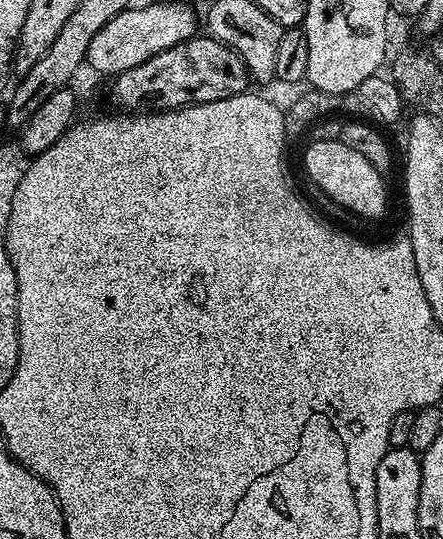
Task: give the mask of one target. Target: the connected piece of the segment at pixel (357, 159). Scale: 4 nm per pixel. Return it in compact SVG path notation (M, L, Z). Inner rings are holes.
M339 139L316 141L304 153L304 169L308 177L333 201L360 217L380 217L388 209L385 178L351 145Z

